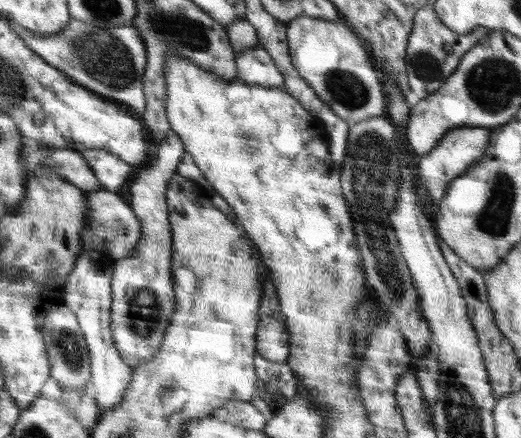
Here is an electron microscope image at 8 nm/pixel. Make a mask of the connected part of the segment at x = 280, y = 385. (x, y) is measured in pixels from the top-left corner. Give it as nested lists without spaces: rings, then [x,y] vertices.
[[[256,352],[255,371],[259,377],[255,396],[266,401],[272,413],[293,399],[296,394],[296,372],[288,360],[274,362]]]

